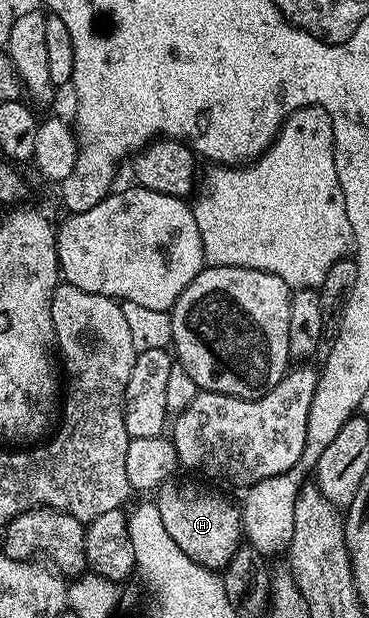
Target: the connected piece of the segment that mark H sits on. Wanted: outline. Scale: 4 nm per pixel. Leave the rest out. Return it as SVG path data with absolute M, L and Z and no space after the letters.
M172 480L162 481L154 497L163 527L190 559L207 569L222 571L242 543L241 508L214 489L203 489L192 481Z

